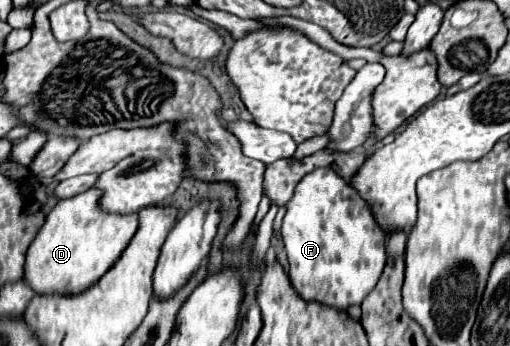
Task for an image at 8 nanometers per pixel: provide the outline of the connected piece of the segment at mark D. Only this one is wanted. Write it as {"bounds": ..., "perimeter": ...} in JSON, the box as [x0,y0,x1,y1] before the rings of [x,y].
{"bounds":[23,190,137,296],"perimeter":[[[87,190],[83,194],[77,194],[69,200],[59,200],[55,208],[45,216],[45,222],[41,230],[37,232],[33,244],[27,250],[27,260],[23,268],[23,282],[37,294],[49,296],[49,294],[63,294],[73,296],[87,290],[91,284],[95,284],[121,256],[121,252],[127,248],[129,240],[133,238],[137,230],[137,214],[107,214],[99,208],[99,190]]]}

